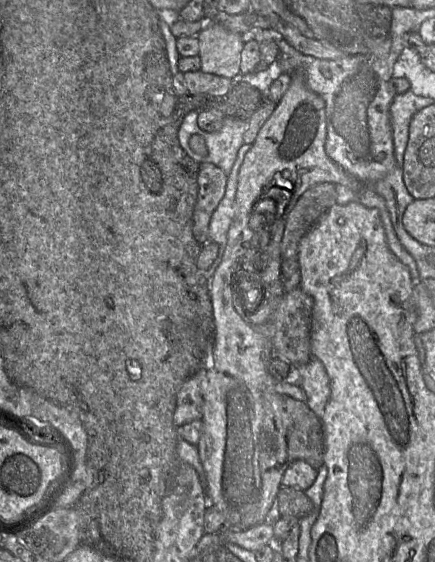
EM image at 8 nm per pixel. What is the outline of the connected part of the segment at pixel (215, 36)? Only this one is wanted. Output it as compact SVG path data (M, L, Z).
M218 22L205 23L198 34L200 71L228 79L241 75L240 55L245 45L242 34L226 29Z

